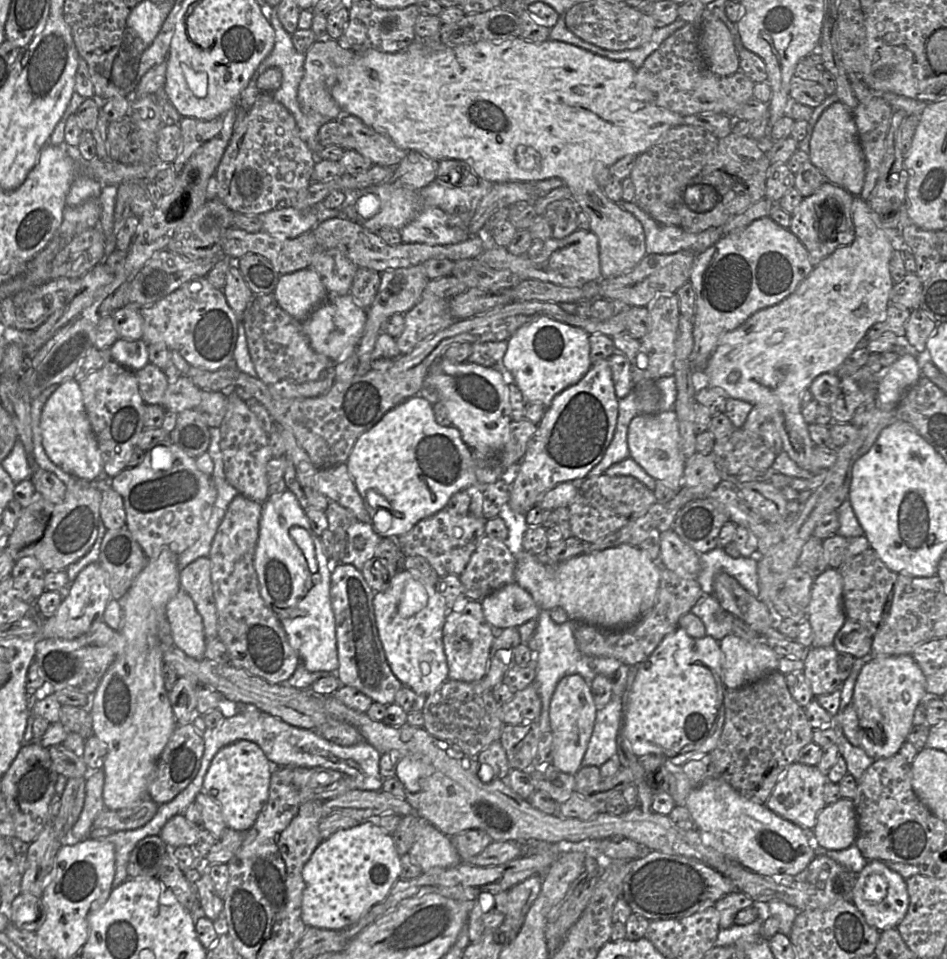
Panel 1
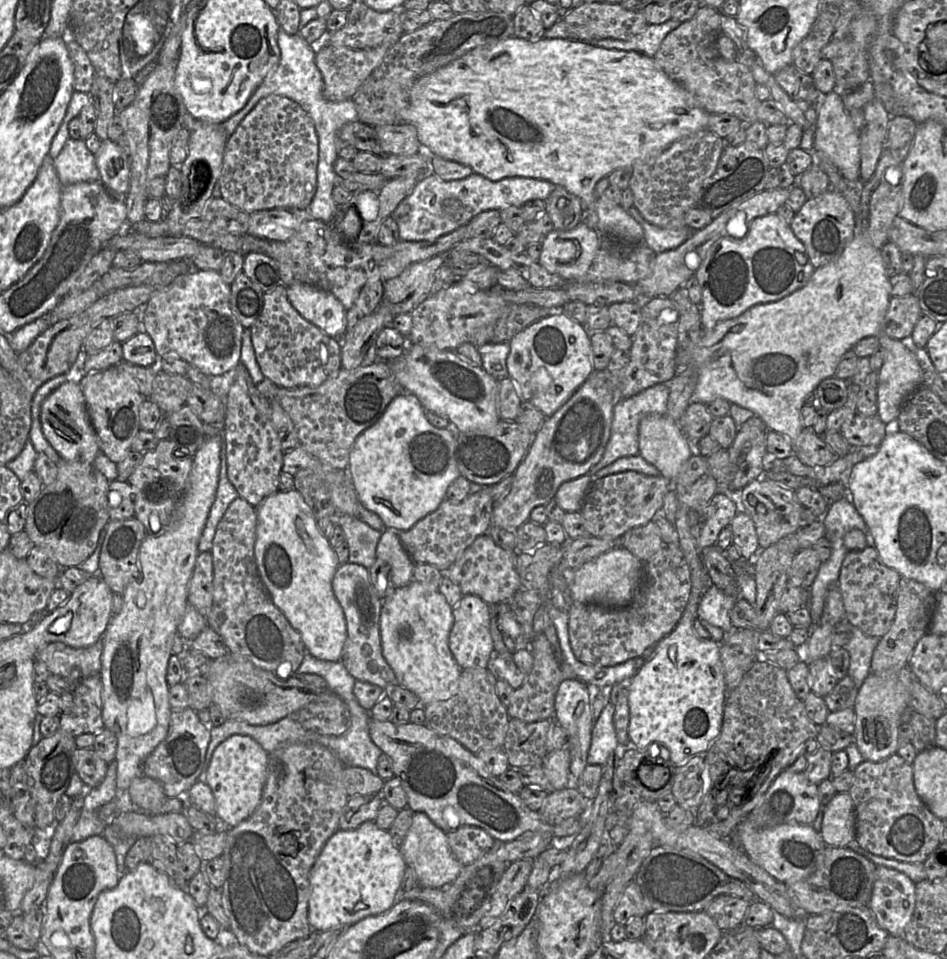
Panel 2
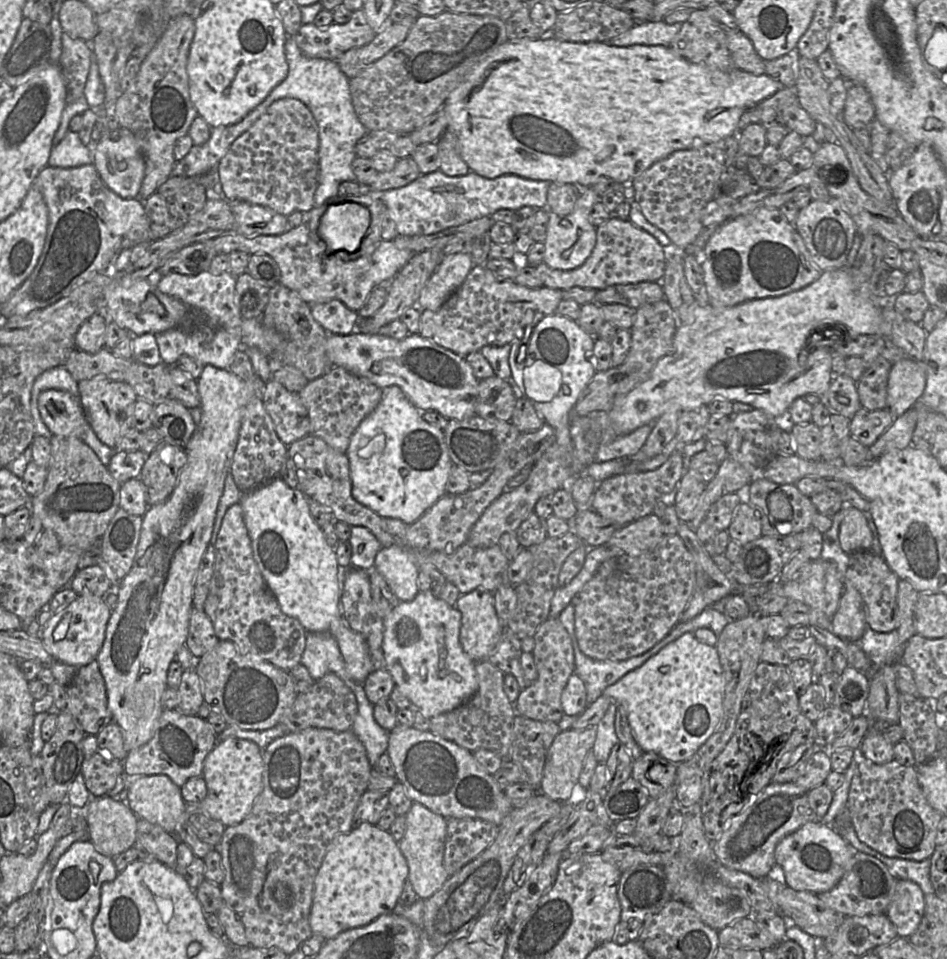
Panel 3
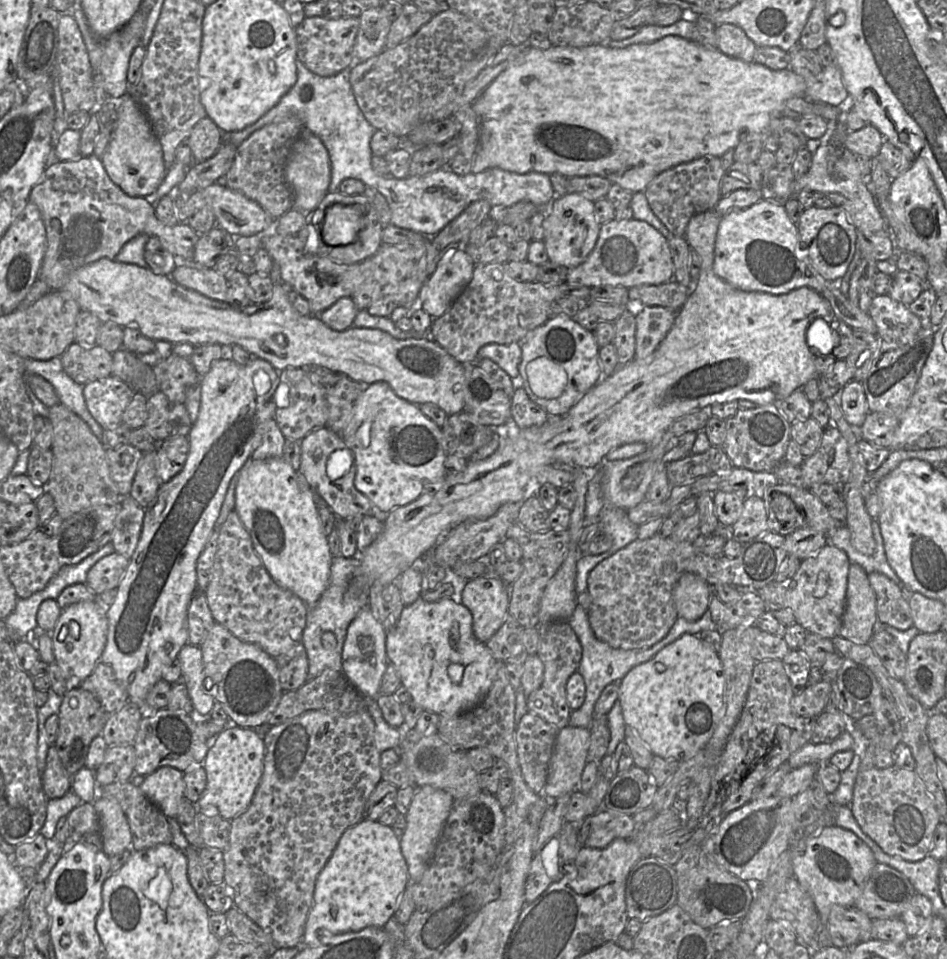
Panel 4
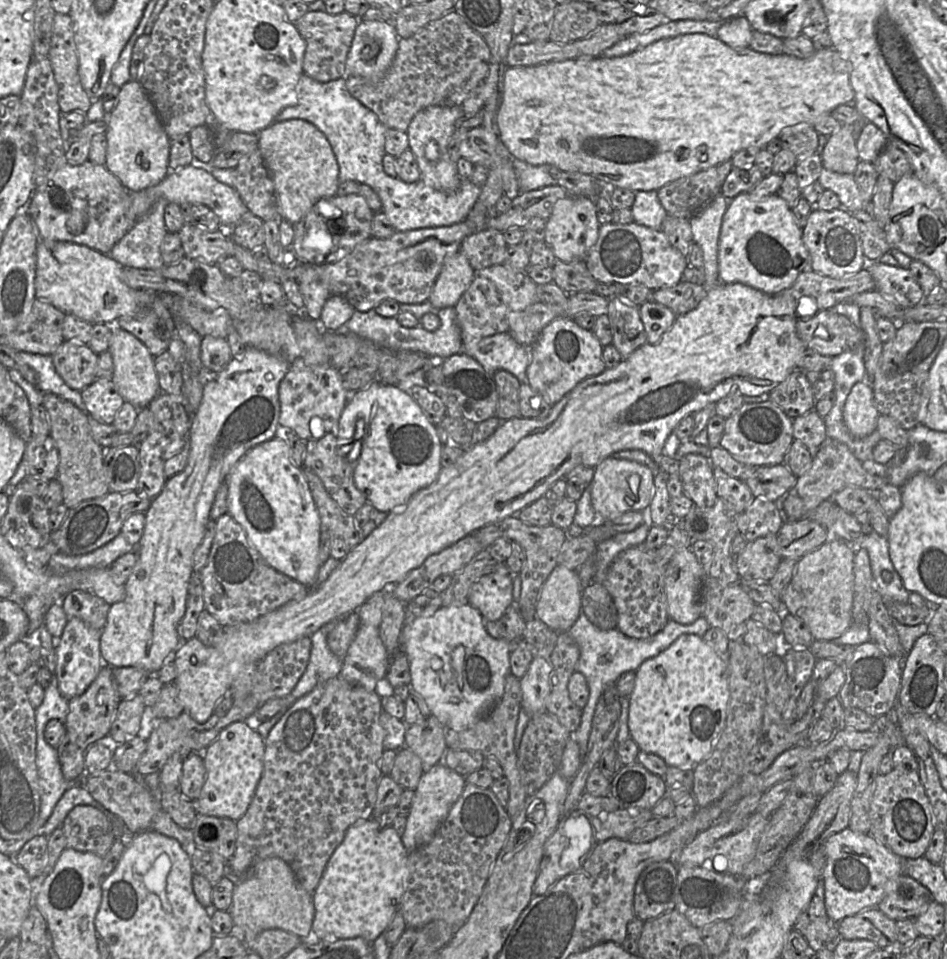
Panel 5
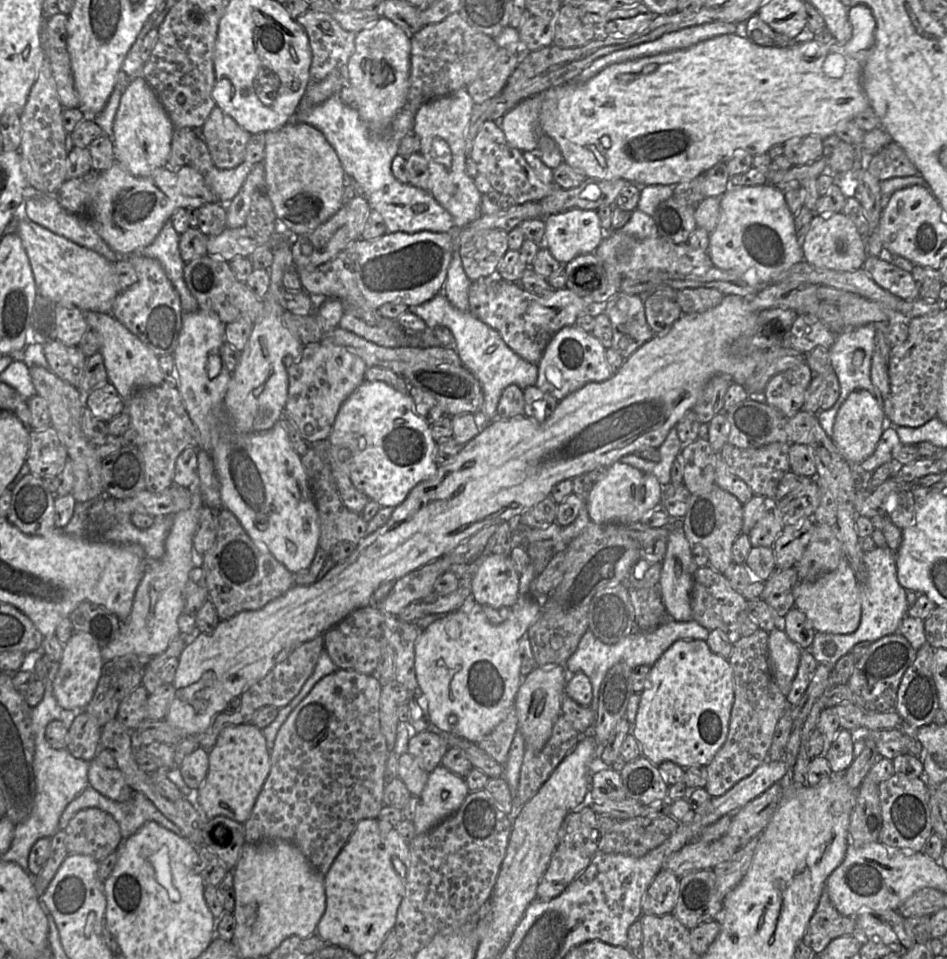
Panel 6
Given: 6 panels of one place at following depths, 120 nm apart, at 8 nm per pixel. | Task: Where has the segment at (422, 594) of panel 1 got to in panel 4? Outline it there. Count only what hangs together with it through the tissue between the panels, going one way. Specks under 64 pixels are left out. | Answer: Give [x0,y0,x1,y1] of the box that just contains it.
[386,597,494,716]

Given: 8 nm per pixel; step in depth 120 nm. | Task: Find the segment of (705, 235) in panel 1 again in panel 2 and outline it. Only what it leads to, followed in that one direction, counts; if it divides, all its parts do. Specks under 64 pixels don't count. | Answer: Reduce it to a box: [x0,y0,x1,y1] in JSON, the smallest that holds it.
[627,205,692,253]

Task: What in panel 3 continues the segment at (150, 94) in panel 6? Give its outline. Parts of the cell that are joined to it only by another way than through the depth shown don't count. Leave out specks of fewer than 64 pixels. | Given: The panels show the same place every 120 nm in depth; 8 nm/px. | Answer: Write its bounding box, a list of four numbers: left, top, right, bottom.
[93,127,145,199]

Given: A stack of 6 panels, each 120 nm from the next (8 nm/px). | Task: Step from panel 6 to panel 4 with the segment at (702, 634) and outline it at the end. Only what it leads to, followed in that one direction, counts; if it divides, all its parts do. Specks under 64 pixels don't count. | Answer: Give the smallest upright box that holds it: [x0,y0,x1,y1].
[568,604,717,728]

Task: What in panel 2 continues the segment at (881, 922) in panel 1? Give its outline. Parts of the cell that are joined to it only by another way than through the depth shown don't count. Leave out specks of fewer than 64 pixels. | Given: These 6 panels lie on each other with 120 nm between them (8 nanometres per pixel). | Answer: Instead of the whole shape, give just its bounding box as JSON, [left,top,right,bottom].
[868,865,915,938]

